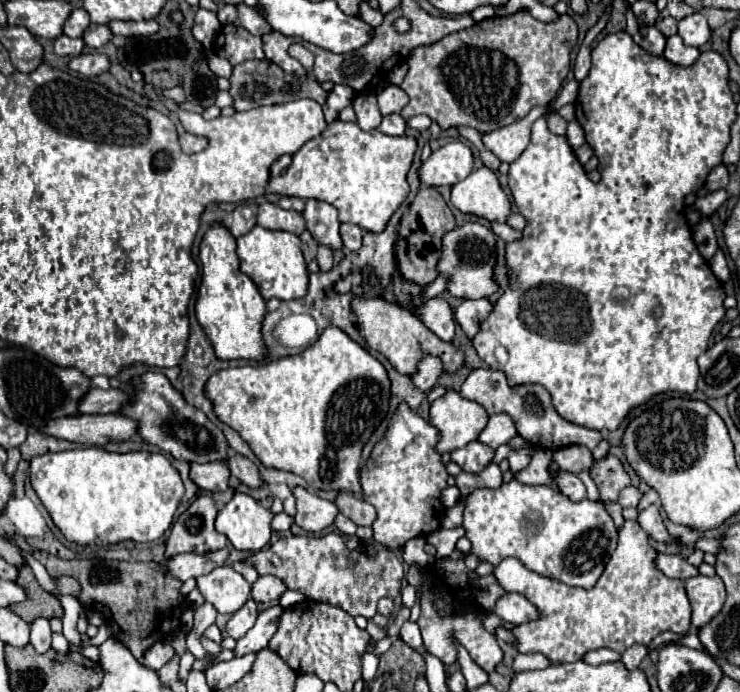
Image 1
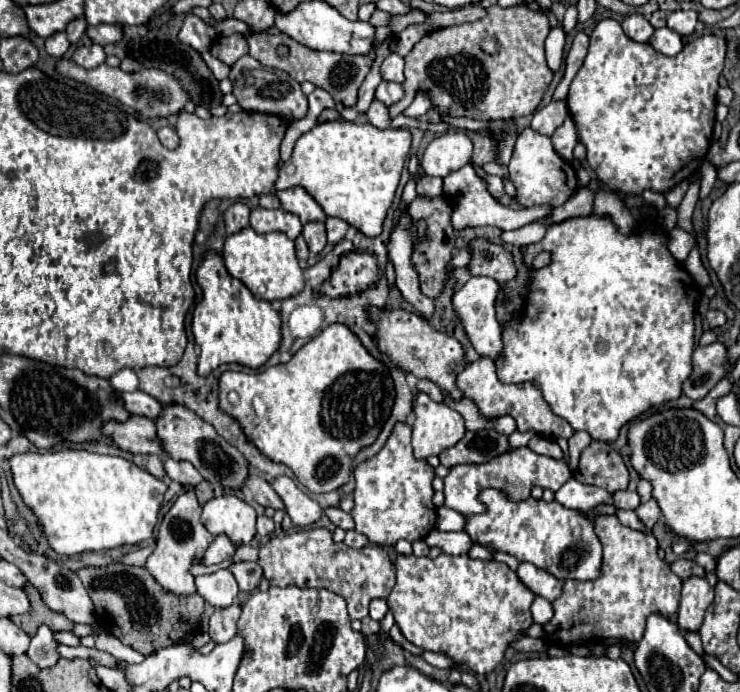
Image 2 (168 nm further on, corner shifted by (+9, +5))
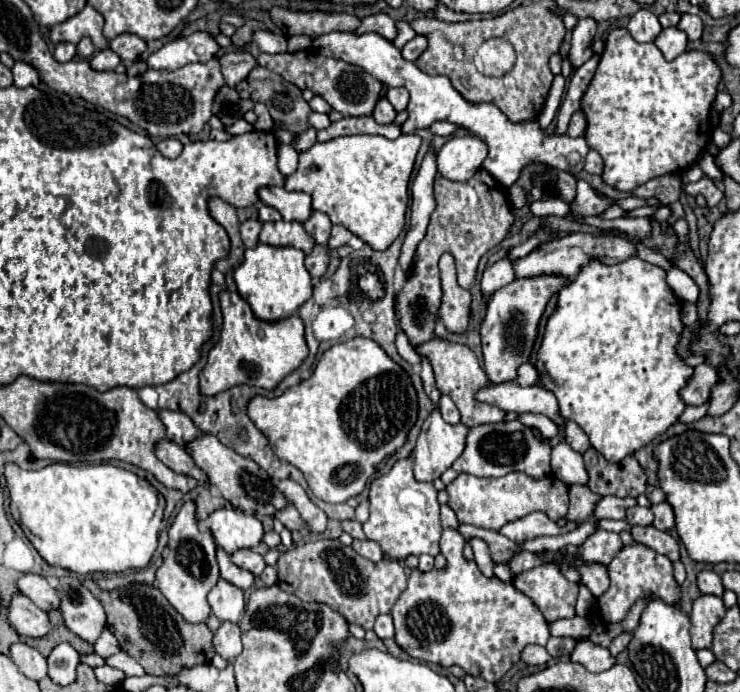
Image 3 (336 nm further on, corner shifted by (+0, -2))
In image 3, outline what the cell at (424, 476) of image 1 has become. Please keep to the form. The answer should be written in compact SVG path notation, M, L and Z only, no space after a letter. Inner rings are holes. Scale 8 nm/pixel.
M412 458L398 460L394 468L372 480L370 484L370 518L364 524L366 538L380 544L388 558L404 560L406 556L436 556L438 540L442 536L440 504L436 500L436 488L430 482L418 482L412 472Z

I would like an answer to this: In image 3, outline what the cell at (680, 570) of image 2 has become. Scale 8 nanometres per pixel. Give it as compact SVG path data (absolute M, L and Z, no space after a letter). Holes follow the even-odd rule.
M704 570L704 572L698 574L698 588L700 588L702 594L714 594L714 596L722 596L724 594L722 580L712 570Z

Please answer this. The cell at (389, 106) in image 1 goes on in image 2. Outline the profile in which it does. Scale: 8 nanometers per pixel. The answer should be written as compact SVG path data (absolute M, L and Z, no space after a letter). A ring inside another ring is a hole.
M381 81L375 91L375 99L385 103L387 107L397 103L401 97L403 97L403 87L399 83L391 83L391 81Z

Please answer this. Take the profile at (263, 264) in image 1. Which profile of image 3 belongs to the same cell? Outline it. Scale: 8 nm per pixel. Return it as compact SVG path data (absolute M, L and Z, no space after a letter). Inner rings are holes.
M258 244L246 250L244 262L234 270L234 282L238 294L250 304L252 314L264 322L278 322L292 316L312 296L312 278L304 266L304 252L292 246Z

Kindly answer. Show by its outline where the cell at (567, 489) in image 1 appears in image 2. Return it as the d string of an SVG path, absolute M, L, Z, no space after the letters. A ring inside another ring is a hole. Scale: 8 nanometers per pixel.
M571 477L555 493L555 501L559 501L563 507L569 507L569 509L591 511L599 503L611 503L611 493L607 493L605 489L595 487L595 485L583 485Z

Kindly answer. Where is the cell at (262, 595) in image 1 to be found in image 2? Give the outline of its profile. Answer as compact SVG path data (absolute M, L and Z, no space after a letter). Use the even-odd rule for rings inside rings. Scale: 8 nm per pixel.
M249 561L235 563L229 567L229 571L235 575L241 591L255 591L259 587L261 577L263 577L261 567L257 563L249 563Z

